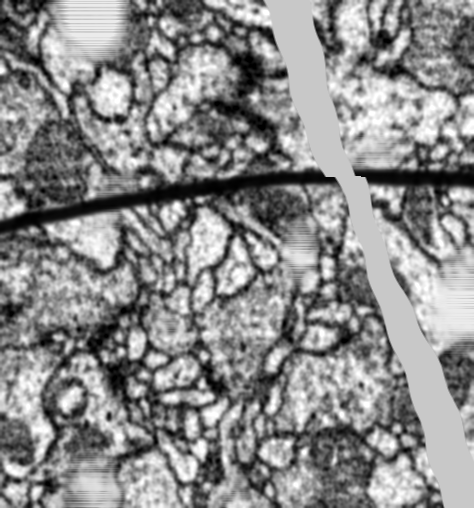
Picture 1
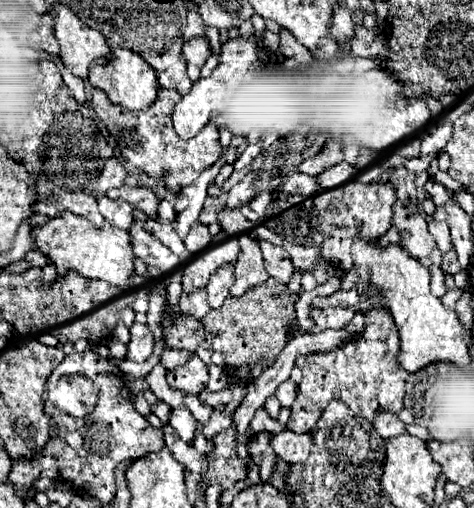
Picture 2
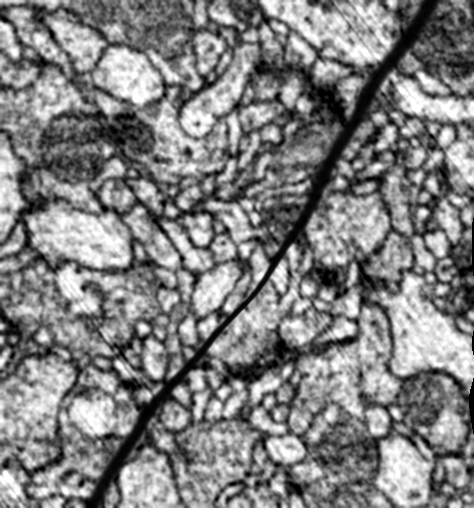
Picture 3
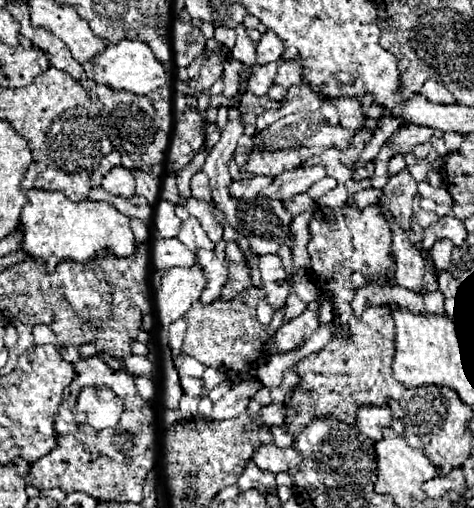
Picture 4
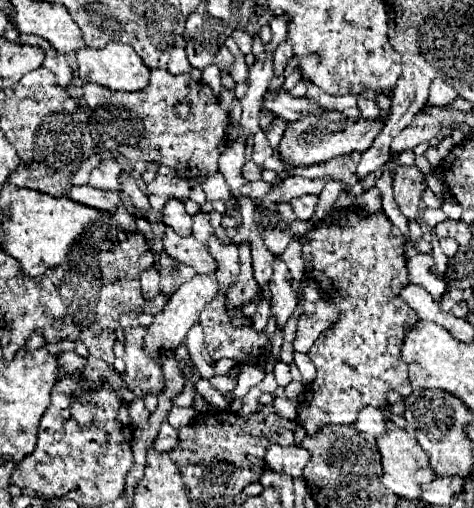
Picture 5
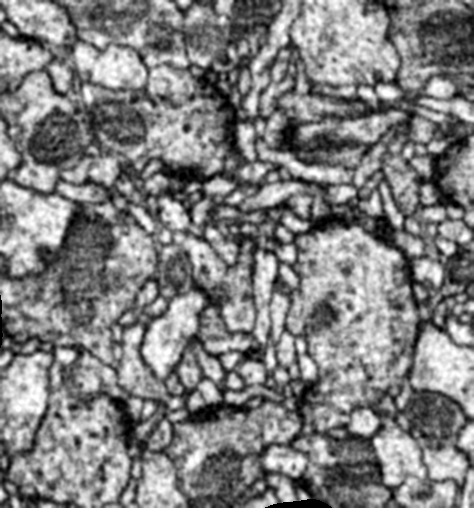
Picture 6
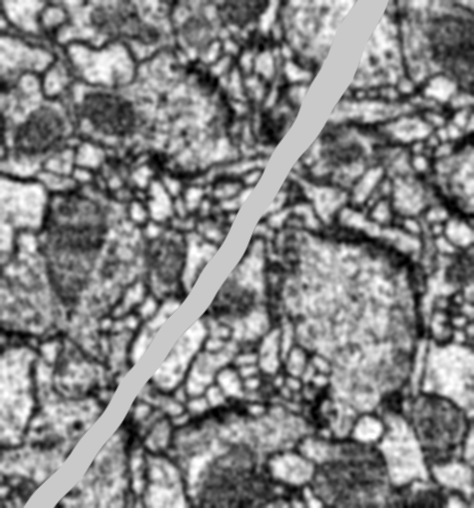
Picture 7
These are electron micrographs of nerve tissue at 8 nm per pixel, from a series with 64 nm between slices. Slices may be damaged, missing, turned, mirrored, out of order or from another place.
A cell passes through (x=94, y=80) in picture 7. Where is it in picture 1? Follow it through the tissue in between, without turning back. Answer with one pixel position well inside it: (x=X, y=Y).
(x=114, y=94)

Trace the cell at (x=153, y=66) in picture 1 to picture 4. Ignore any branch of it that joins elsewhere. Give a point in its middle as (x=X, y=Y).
(x=187, y=41)

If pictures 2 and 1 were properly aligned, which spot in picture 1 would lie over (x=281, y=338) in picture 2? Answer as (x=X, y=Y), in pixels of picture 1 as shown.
(x=269, y=336)

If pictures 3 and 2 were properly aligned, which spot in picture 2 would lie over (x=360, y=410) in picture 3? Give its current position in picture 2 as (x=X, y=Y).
(x=363, y=408)

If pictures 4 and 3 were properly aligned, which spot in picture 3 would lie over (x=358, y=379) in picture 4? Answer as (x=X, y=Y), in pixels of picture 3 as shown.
(x=356, y=374)

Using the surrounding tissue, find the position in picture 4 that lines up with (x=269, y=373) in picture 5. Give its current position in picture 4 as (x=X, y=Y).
(x=257, y=373)

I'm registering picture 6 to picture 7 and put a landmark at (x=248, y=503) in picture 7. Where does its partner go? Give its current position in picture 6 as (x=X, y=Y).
(x=239, y=497)

